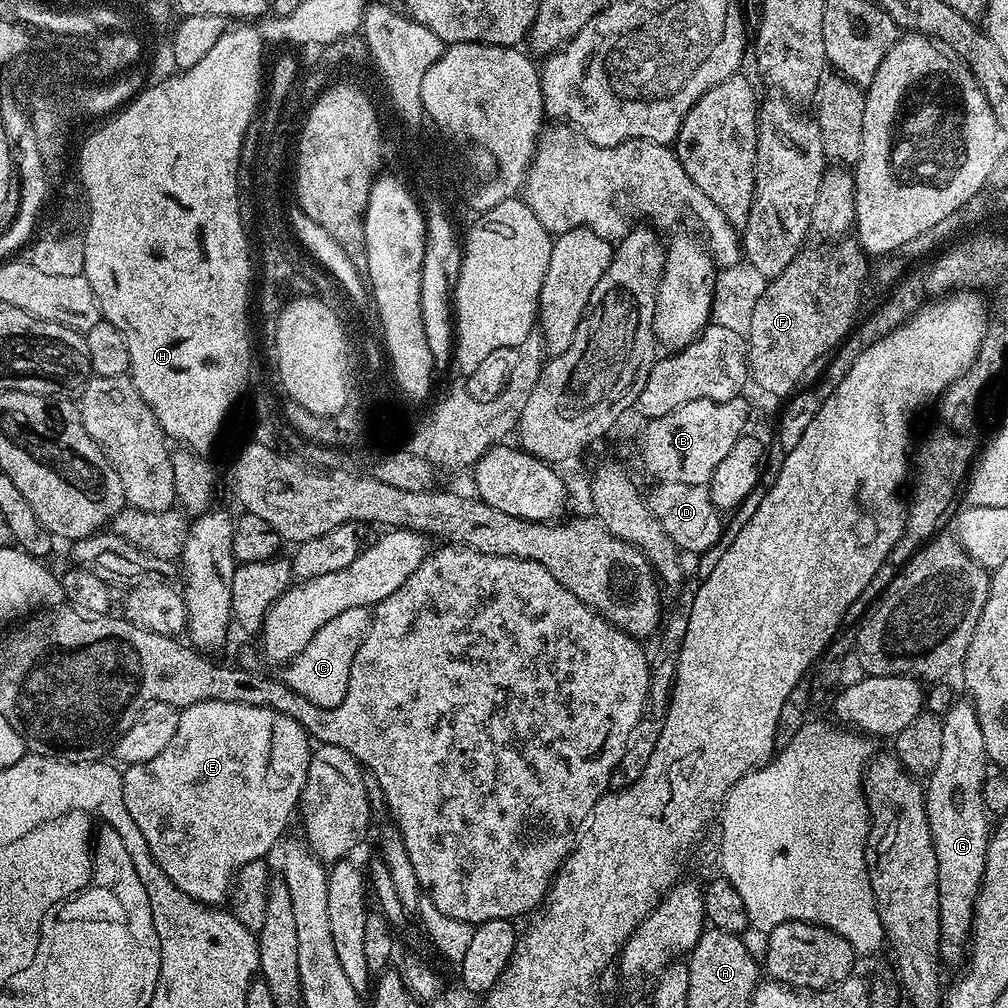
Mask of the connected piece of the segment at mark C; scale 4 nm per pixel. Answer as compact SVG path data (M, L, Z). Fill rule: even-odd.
M344 608L337 616L330 618L283 669L284 683L322 709L339 706L342 698L346 698L352 659L368 628L369 619L370 612L366 608Z

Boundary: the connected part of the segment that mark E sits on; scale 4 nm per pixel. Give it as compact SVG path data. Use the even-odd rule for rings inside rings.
M207 700L191 704L189 708L183 709L178 718L178 728L174 730L174 738L170 738L170 746L162 750L162 754L150 758L150 762L141 764L129 764L123 769L124 777L124 801L130 818L142 830L142 838L146 838L146 846L150 854L158 862L158 866L170 878L170 882L182 894L194 898L205 906L220 906L229 899L234 887L236 873L242 866L246 866L255 860L264 860L267 852L281 843L280 835L288 828L288 819L297 811L301 800L301 792L307 781L308 763L310 757L310 737L304 731L304 727L296 722L294 718L279 712L274 708L263 708L253 704L235 704L225 700Z

